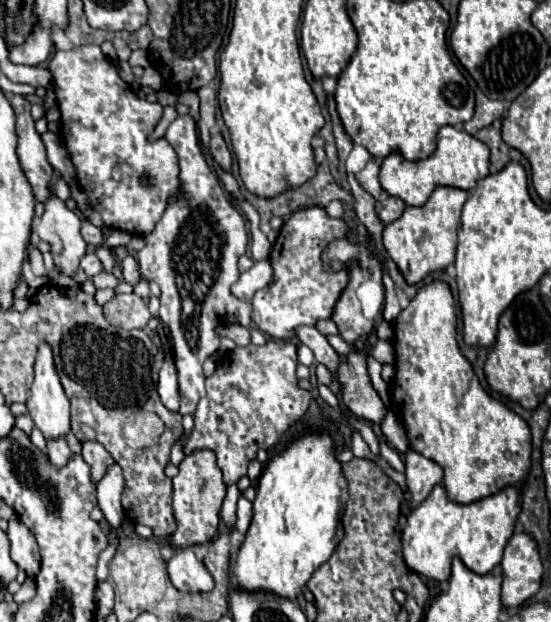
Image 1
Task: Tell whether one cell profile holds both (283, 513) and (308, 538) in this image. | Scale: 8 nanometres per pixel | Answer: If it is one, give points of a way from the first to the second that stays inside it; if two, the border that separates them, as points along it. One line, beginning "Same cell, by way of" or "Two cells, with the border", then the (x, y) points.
Same cell, by way of (302, 519)

